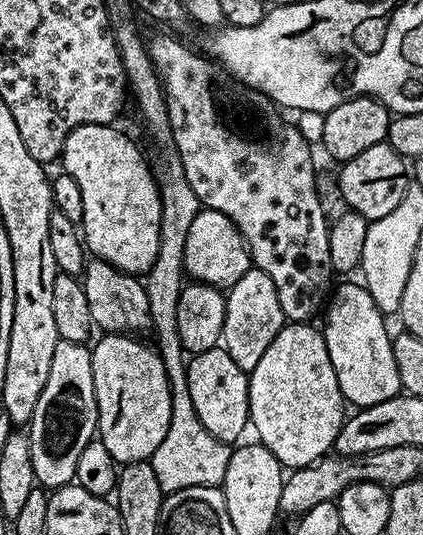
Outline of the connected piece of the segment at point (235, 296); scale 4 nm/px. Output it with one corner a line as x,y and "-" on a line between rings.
257,268
248,269
237,283
233,283
230,289
226,290
227,306
225,307
225,327
223,328
222,348
241,367
241,371
247,374
261,363
261,355
265,355
269,343
277,339
277,335
285,324
285,318
281,311
281,299
277,299
277,287
265,271

